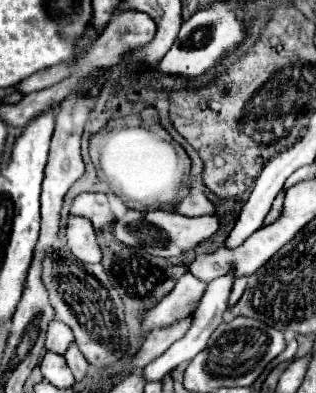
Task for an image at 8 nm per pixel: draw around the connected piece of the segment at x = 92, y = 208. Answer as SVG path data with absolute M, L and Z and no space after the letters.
M91 192L79 194L73 200L71 214L91 220L95 232L101 232L105 228L111 228L113 222L115 222L115 216L109 210L109 202L107 202L107 196L105 194L91 194Z

